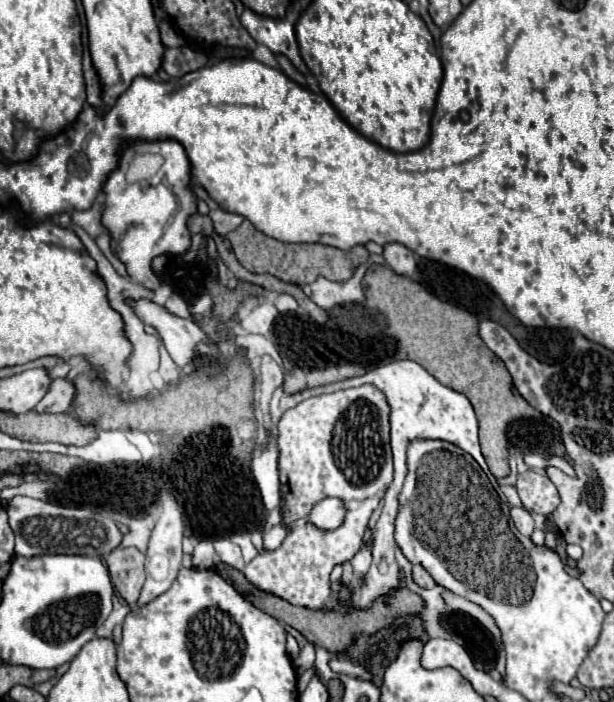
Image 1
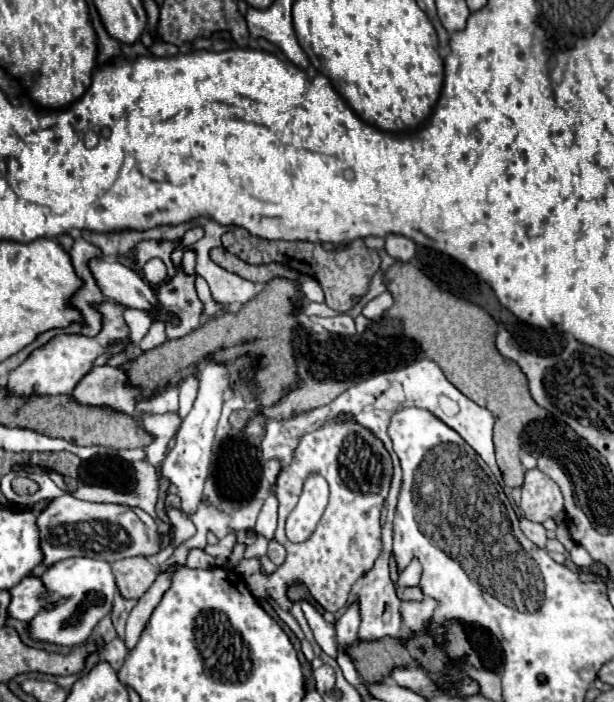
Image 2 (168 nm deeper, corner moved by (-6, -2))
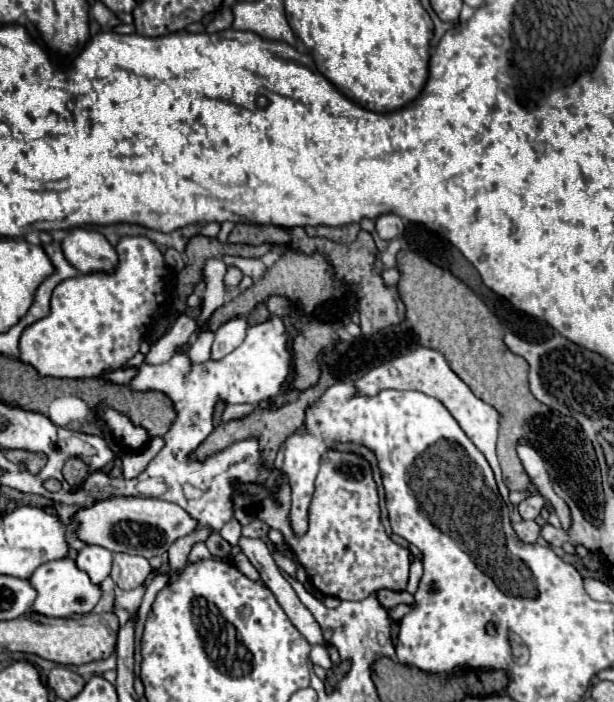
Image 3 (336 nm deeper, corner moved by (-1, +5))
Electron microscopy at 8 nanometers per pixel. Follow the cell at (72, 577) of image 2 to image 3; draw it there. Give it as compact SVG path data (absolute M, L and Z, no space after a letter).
M87 545L81 551L77 551L75 563L81 571L87 571L91 583L103 583L105 577L109 577L111 571L111 559L113 553L99 547L99 545Z

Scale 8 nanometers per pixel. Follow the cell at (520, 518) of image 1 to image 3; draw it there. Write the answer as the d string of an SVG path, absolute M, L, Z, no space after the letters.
M519 521L513 525L513 529L519 535L519 539L525 543L535 543L541 533L541 527L535 521Z

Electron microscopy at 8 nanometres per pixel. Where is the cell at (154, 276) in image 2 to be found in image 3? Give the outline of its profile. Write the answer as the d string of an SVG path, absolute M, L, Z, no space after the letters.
M125 237L117 245L117 255L119 267L115 273L77 275L55 287L51 313L21 335L19 361L31 363L39 375L85 379L125 365L139 351L147 323L167 305L163 279L169 277L169 269L159 247L145 237Z

